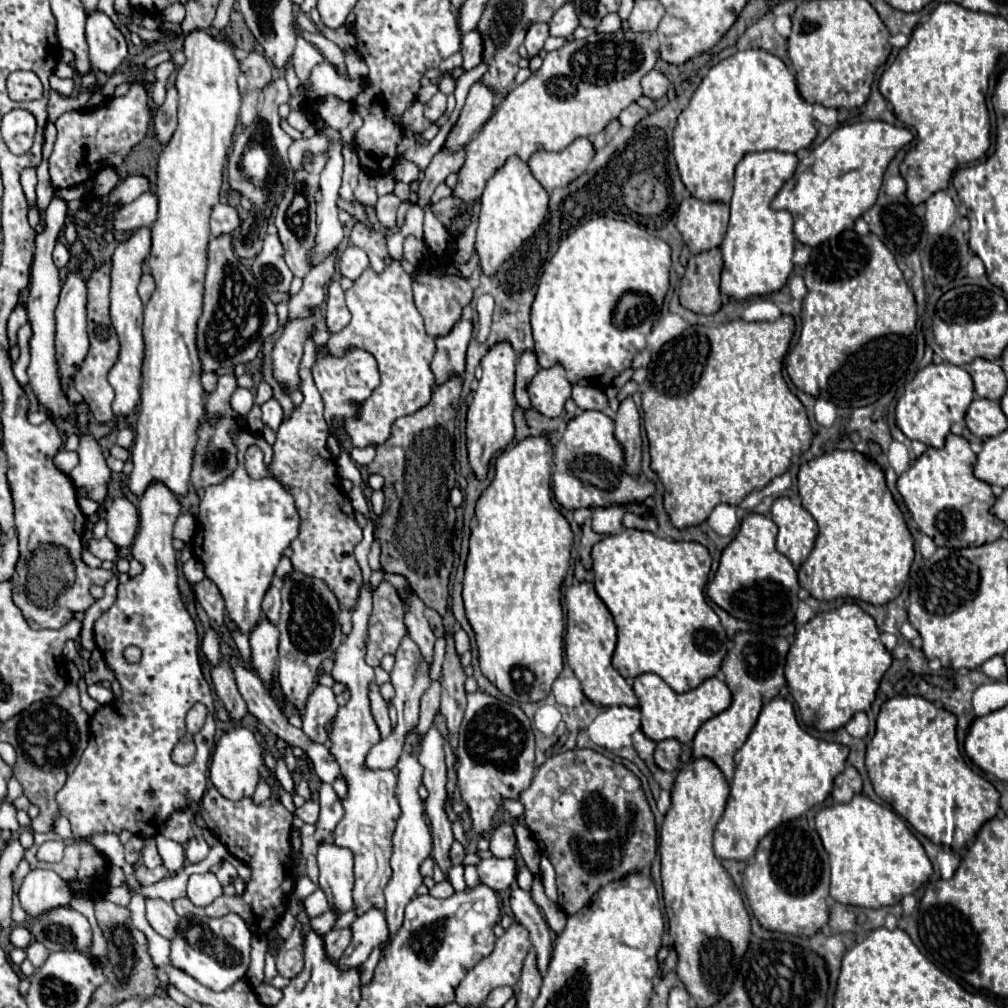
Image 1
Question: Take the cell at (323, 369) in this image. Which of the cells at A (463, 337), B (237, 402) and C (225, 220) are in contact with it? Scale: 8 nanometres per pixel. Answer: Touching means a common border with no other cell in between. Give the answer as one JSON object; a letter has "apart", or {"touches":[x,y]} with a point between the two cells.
{"A":"apart","B":"apart","C":"apart"}

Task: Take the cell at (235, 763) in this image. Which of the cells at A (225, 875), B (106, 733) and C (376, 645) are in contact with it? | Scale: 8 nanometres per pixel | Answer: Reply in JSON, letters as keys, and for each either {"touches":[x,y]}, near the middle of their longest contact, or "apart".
{"A":"apart","B":{"touches":[209,759]},"C":"apart"}

